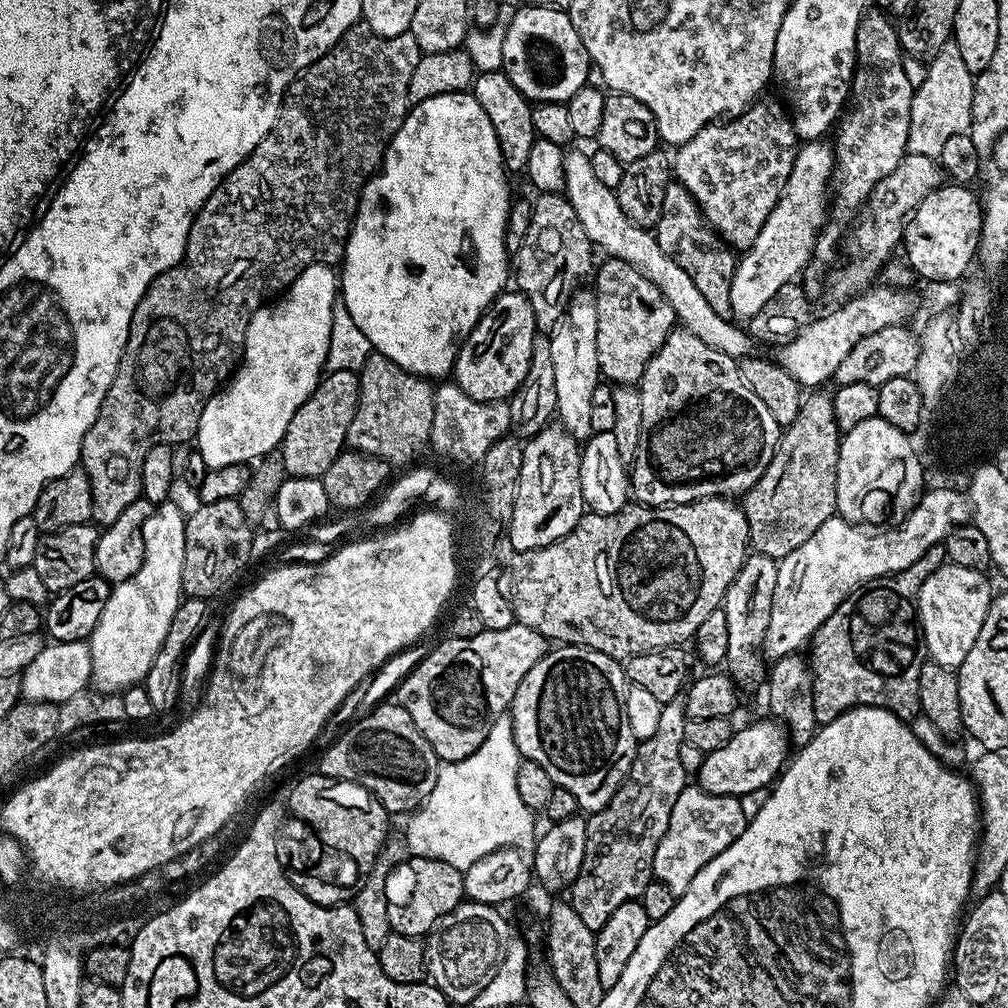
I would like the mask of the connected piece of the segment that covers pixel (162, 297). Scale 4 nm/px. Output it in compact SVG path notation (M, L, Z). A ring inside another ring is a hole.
M353 30L339 40L326 55L320 56L313 64L305 68L295 80L292 81L280 106L280 117L274 122L270 134L258 142L258 146L234 170L221 180L220 185L210 194L210 198L200 208L200 213L188 231L188 240L184 244L184 256L172 268L161 272L152 279L152 285L144 291L144 296L138 302L134 314L130 318L128 327L128 341L124 353L116 367L116 377L106 390L106 398L98 410L95 422L84 436L84 445L80 447L80 464L82 470L90 480L92 491L92 520L97 525L107 526L113 524L135 500L141 499L142 493L142 462L153 444L177 445L195 441L198 422L202 418L202 410L206 402L218 389L233 375L238 361L244 351L246 330L250 326L250 318L265 303L264 295L267 292L280 294L287 289L289 284L302 269L311 264L339 265L344 259L344 247L352 229L352 219L356 216L356 207L360 201L360 191L370 177L376 175L380 163L384 161L384 152L394 134L408 117L410 101L410 74L414 74L414 66L418 66L422 53L418 42L413 38L411 31L398 34L394 38L379 36L367 30Z

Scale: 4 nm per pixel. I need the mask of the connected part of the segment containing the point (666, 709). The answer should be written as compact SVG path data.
M677 698L661 704L660 709L662 718L658 718L658 730L654 730L650 738L637 743L634 762L614 798L610 798L602 810L587 817L586 854L582 857L582 870L578 870L578 878L570 889L570 903L595 933L606 926L610 914L614 914L622 902L639 900L646 886L653 883L654 850L658 850L658 842L662 842L662 834L666 834L666 826L670 826L670 810L674 810L674 802L678 802L678 794L682 794L686 786L686 774L682 770L682 742L689 718L684 713L684 701Z

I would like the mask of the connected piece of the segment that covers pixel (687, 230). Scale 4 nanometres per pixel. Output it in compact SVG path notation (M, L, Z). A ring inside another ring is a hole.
M678 182L666 186L666 198L662 198L662 214L654 229L658 246L694 278L694 286L702 293L702 298L714 306L715 312L725 318L731 317L731 284L736 269L737 253L729 245L721 242L716 233L709 230L695 198Z

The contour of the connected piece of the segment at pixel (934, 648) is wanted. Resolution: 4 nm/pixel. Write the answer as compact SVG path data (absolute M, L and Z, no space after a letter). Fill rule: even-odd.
M945 562L926 578L918 601L918 628L927 655L928 652L932 655L929 656L931 663L956 670L966 654L970 654L970 646L974 646L982 622L986 622L986 610L994 595L988 578L985 573L951 562Z

